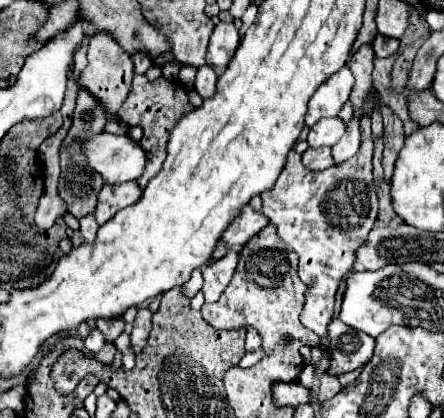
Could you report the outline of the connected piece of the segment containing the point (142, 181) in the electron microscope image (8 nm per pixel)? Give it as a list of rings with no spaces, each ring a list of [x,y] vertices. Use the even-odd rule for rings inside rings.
[[[136,75],[134,77],[134,87],[132,87],[132,93],[130,97],[126,99],[126,105],[122,105],[122,109],[118,111],[118,117],[128,125],[128,127],[142,127],[144,129],[144,137],[140,139],[140,145],[142,149],[146,151],[146,157],[148,157],[148,163],[146,163],[146,169],[142,173],[142,177],[136,179],[138,187],[144,189],[148,179],[154,177],[154,173],[158,173],[158,167],[162,165],[164,161],[164,155],[166,155],[166,141],[168,141],[168,135],[170,135],[170,129],[174,129],[174,125],[182,119],[182,115],[190,113],[194,109],[194,105],[190,103],[188,99],[188,93],[182,85],[174,83],[174,81],[168,81],[164,77],[160,77],[158,81],[150,83],[146,81],[144,75]]]

